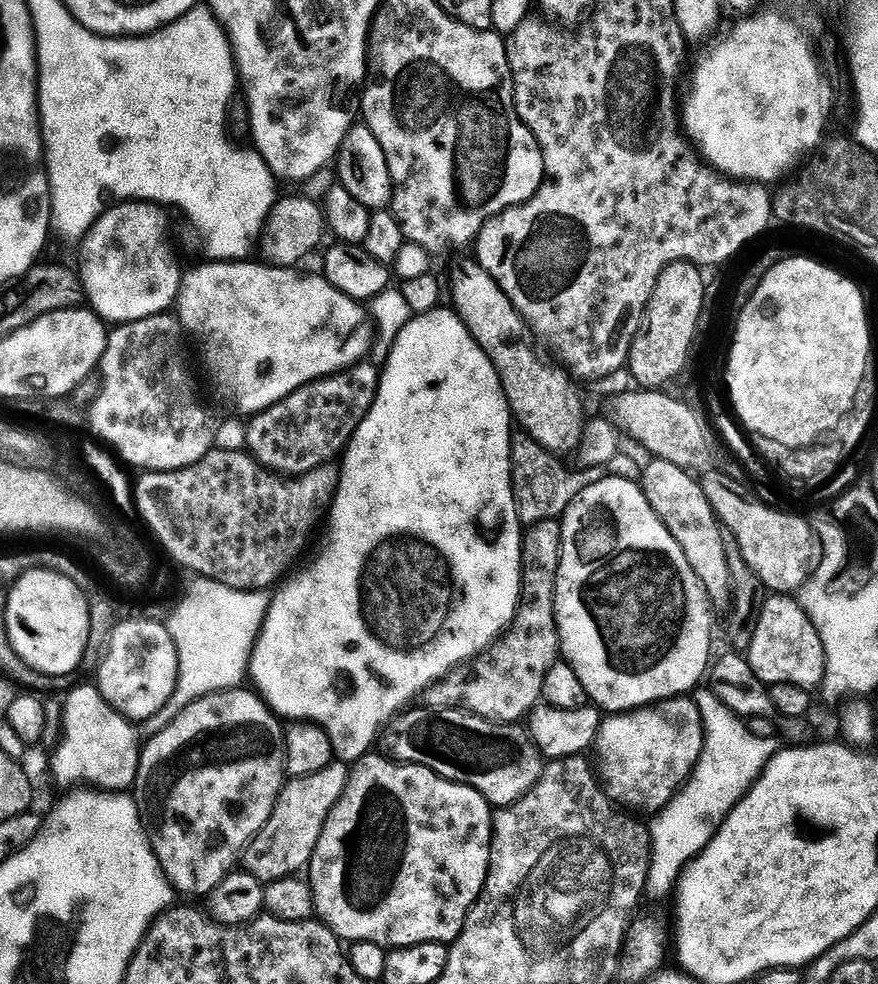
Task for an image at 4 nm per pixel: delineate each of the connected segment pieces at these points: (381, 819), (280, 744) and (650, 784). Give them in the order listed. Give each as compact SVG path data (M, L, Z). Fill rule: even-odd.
M376 755L363 756L349 771L348 784L344 787L344 793L341 794L340 801L328 813L322 834L318 838L316 848L312 851L312 859L307 865L306 876L312 886L312 897L316 907L315 915L323 920L326 927L344 942L361 940L364 944L377 944L378 947L384 948L383 950L405 948L426 942L450 945L463 931L468 911L477 907L488 877L490 854L492 853L493 805L489 804L478 789L472 788L469 784L459 784L453 780L442 778L426 766L402 764L387 755Z
M243 687L230 688L227 692L215 692L212 696L203 696L193 704L186 706L177 714L165 728L159 729L140 750L140 765L136 771L134 781L134 796L142 805L145 813L153 812L156 815L156 829L151 829L150 843L152 851L160 859L160 865L168 873L169 879L176 882L188 880L191 876L196 876L205 868L212 872L215 868L229 867L228 859L245 851L248 845L252 843L257 834L266 826L266 822L272 816L276 808L276 797L280 795L280 789L286 780L286 761L284 758L284 728L278 719L277 713L273 712L263 699L255 691L244 692ZM180 828L188 828L188 836L180 836Z
M684 694L651 706L605 715L594 745L594 753L600 759L598 776L603 787L617 801L625 800L632 810L666 807L696 769L703 749L704 723L700 708L695 699Z

